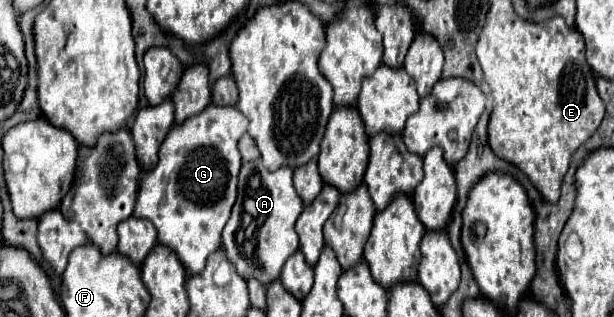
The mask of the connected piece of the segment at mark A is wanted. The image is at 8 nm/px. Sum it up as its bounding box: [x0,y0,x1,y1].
[223,160,303,284]

